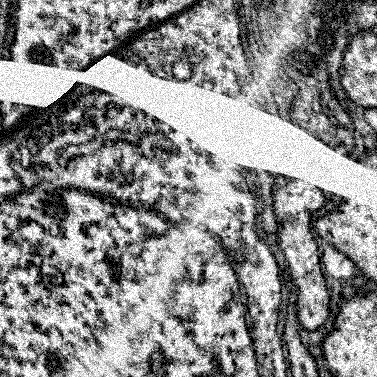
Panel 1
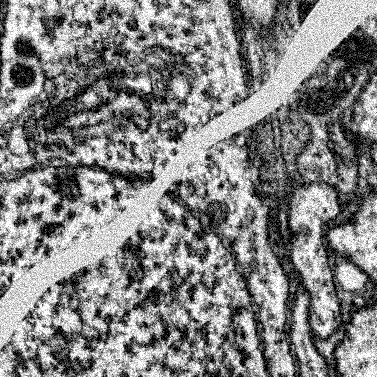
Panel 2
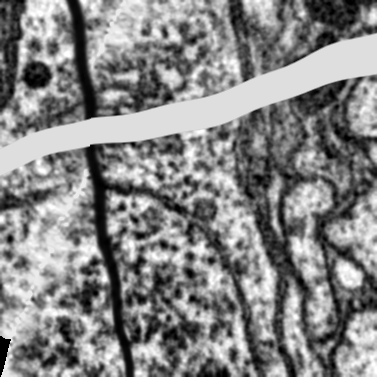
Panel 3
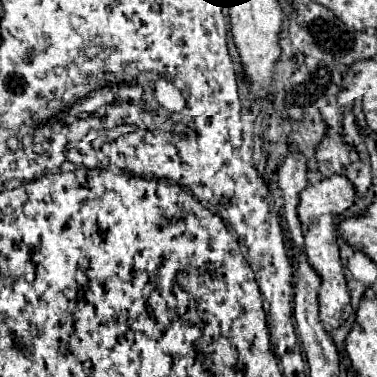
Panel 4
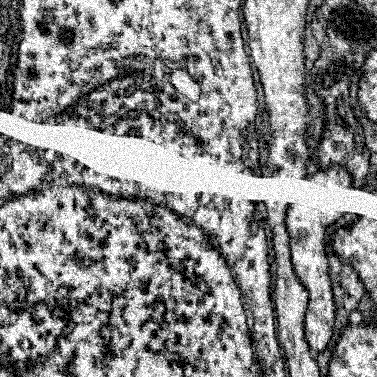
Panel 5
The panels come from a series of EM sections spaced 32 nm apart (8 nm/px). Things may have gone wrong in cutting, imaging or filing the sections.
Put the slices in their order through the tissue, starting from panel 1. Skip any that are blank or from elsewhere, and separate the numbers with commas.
1, 2, 3, 4, 5

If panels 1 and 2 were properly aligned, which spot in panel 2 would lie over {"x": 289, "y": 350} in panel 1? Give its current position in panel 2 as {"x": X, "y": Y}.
{"x": 298, "y": 355}

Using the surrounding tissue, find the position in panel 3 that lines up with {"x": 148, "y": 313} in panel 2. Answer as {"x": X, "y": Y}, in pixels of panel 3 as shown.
{"x": 133, "y": 310}

